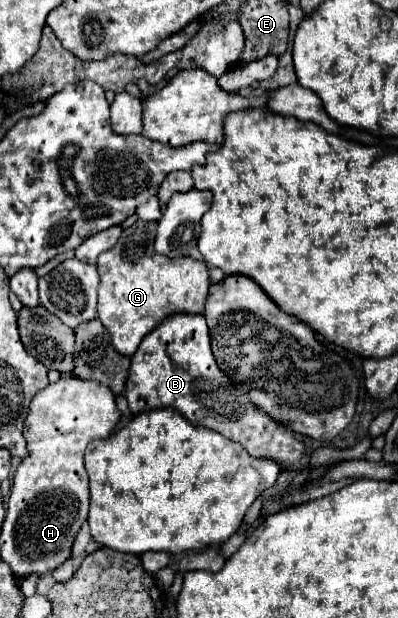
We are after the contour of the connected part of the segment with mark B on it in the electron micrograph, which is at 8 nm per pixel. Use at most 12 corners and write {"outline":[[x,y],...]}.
{"outline":[[171,314],[131,358],[133,414],[173,408],[251,456],[305,446],[219,370],[203,314]]}

